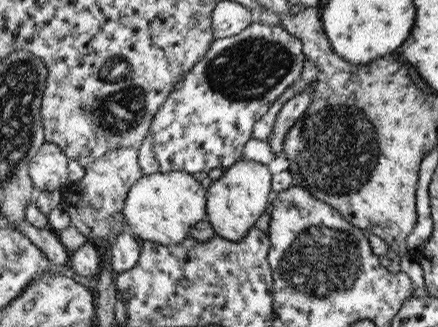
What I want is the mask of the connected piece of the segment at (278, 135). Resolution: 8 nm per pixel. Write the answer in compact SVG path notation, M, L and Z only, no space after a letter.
M310 85L303 92L295 94L276 115L273 133L266 141L276 157L281 157L281 153L284 152L284 140L293 124L307 114L307 109L313 101L313 91L315 91L314 85Z

